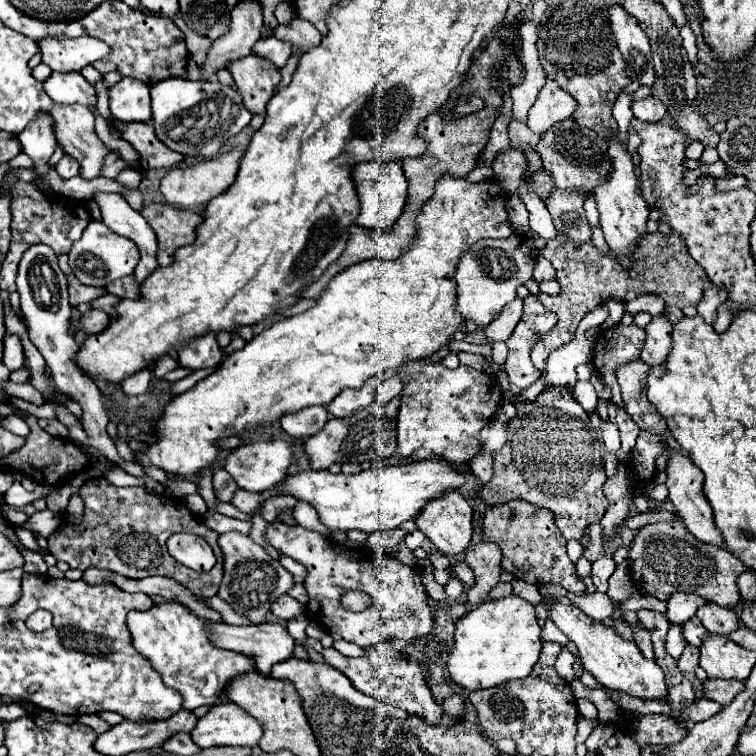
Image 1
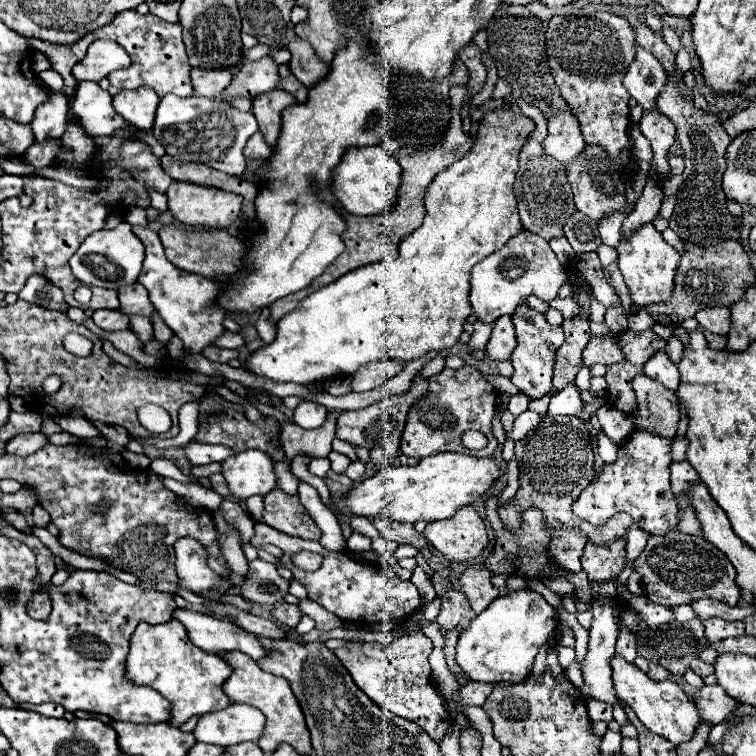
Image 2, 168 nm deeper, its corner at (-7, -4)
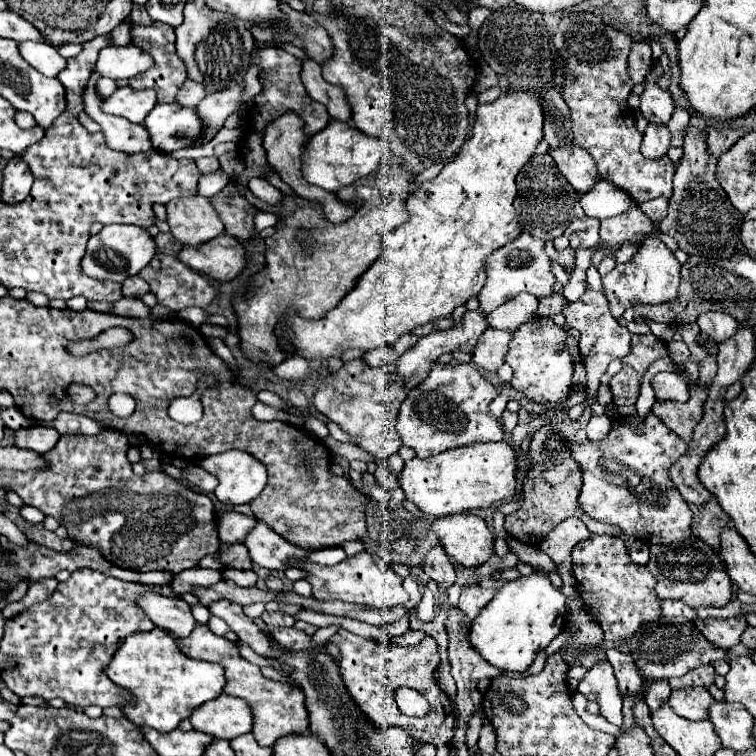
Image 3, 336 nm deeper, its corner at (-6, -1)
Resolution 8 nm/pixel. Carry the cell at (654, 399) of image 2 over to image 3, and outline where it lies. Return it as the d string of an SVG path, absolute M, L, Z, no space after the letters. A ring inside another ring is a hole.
M698 383L690 387L690 398L686 403L678 401L656 401L652 411L654 415L676 435L680 435L686 443L690 441L690 433L694 425L702 419L702 403L706 401L708 391L700 389Z

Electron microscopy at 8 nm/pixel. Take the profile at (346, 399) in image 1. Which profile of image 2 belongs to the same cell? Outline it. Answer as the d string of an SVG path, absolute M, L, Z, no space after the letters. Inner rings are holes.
M381 360L375 364L363 364L363 368L355 372L351 388L353 392L367 392L367 390L379 388L401 370L403 370L403 364L399 364L399 360Z

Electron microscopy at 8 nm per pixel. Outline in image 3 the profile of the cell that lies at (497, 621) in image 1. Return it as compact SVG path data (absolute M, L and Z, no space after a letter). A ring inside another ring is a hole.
M530 575L508 581L472 621L468 641L490 665L502 671L526 671L536 653L546 649L560 629L564 629L568 615L564 601L566 597L552 587L546 575Z

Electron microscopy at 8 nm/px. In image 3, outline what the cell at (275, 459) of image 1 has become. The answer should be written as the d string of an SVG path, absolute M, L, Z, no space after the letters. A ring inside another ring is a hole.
M226 451L218 455L210 455L206 459L200 459L200 467L204 467L208 473L218 477L218 489L214 491L218 501L226 505L242 505L250 503L254 497L258 497L266 485L266 467L252 455L244 451Z

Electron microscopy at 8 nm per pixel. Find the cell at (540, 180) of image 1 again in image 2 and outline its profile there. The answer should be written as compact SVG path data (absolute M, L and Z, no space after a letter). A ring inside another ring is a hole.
M529 140L519 156L519 172L515 180L515 194L519 204L519 216L525 230L539 234L545 240L563 236L563 224L577 210L573 204L573 192L565 176L565 166L547 156L539 142Z

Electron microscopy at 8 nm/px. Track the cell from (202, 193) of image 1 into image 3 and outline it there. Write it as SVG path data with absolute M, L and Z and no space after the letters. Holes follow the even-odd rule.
M178 197L166 203L166 211L170 233L182 245L198 245L224 231L222 219L212 207L210 197Z

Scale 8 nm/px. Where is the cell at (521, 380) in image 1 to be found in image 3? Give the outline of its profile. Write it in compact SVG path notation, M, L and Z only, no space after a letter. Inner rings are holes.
M534 317L522 323L512 335L510 351L506 357L506 363L514 369L510 385L536 403L544 403L546 407L560 407L560 399L570 389L570 379L574 373L570 353L566 353L564 347L564 339L564 329L554 325L548 317Z

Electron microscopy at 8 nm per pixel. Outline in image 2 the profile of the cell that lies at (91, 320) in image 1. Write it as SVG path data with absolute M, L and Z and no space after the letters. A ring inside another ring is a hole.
M95 310L91 318L105 332L116 332L129 328L129 318L123 316L119 310Z

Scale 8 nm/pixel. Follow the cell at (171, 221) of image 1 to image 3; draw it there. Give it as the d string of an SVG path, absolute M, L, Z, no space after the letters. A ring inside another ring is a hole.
M222 233L200 245L184 245L178 259L214 281L230 281L246 267L244 253L246 249L236 237Z

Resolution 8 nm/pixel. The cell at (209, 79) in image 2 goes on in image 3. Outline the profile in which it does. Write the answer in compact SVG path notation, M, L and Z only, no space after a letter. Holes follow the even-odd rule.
M187 78L180 91L178 91L176 101L180 105L186 105L186 107L196 107L204 99L204 95L206 95L206 87L200 83L194 83L193 80Z

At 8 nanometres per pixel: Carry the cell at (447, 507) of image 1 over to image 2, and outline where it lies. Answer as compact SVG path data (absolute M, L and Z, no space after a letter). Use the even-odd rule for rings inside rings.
M471 506L461 508L451 520L429 522L423 536L451 562L477 558L489 542L485 522Z

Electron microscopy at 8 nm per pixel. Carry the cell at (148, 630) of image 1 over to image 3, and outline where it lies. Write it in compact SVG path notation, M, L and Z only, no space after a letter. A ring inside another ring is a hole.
M158 627L126 637L106 667L106 675L116 685L130 689L136 697L134 705L122 709L124 715L134 725L146 725L160 733L176 729L178 723L190 717L196 707L224 693L224 667L184 655L176 643L176 637Z

